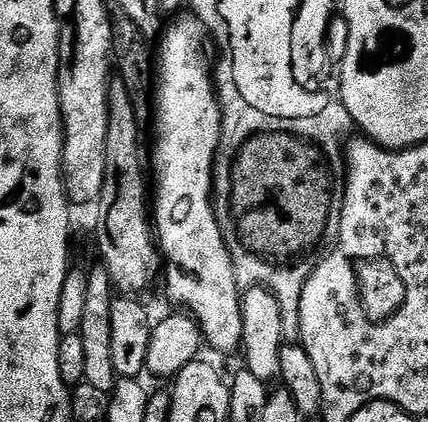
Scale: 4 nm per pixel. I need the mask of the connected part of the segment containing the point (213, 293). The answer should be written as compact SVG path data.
M177 17L160 34L161 46L155 49L155 113L157 109L157 146L153 149L151 169L157 172L155 185L155 237L160 252L169 260L163 277L169 284L167 297L174 306L196 316L204 340L221 353L238 352L243 335L241 314L242 286L233 265L232 253L224 239L214 209L214 161L221 147L221 103L211 72L211 57L205 50L207 30L198 17Z

